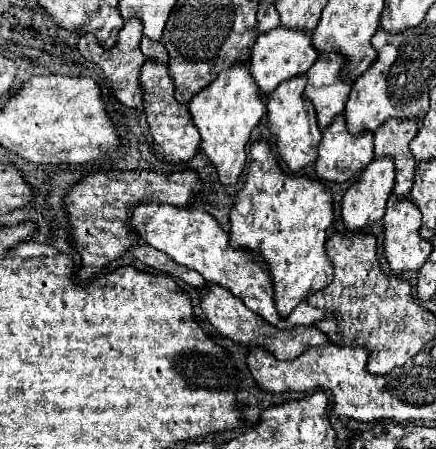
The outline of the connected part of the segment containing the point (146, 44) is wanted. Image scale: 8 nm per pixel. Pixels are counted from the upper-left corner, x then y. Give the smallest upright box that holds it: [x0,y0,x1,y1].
[140,36,168,62]

